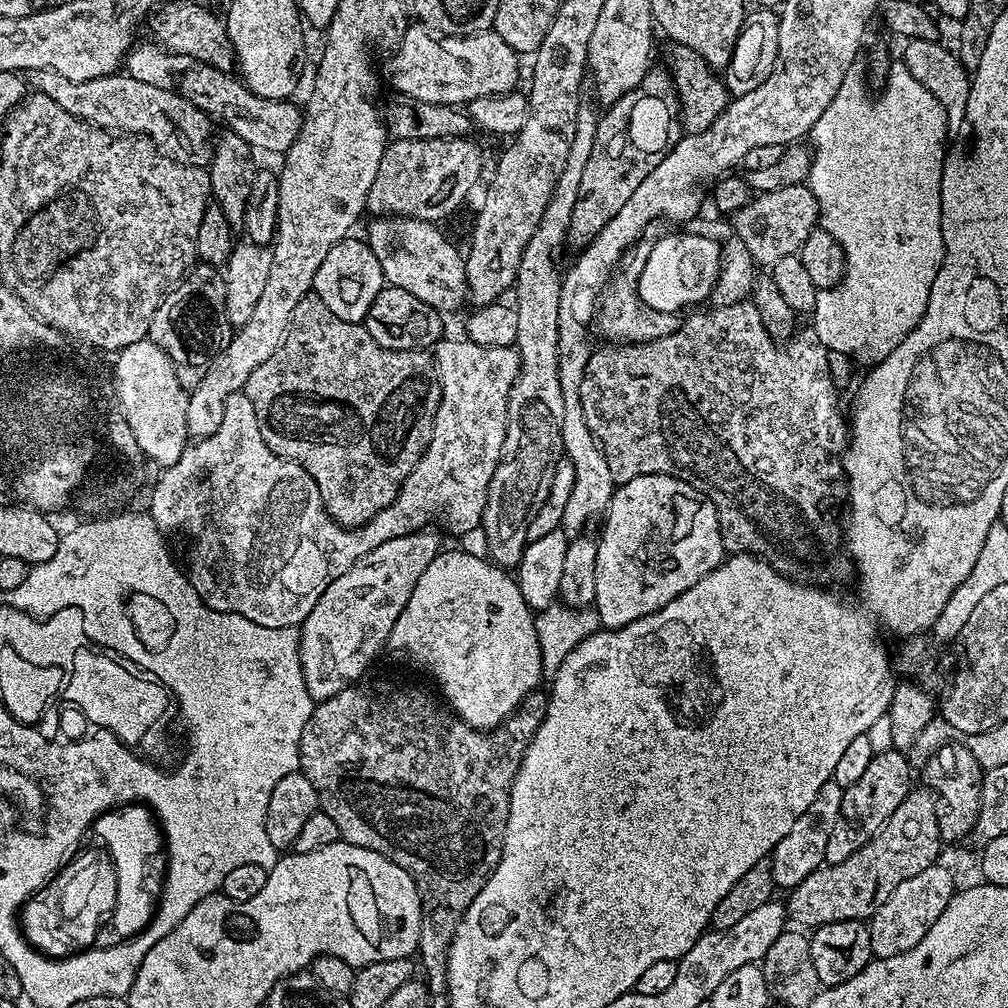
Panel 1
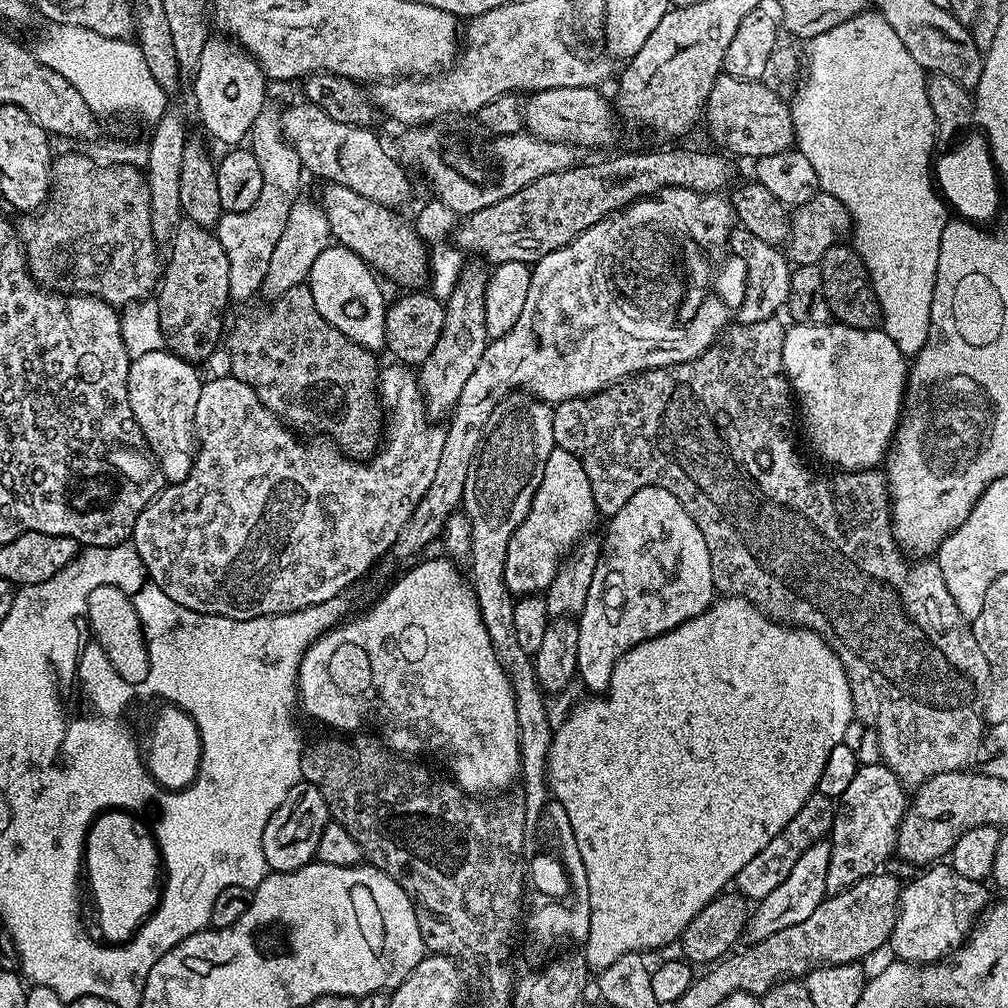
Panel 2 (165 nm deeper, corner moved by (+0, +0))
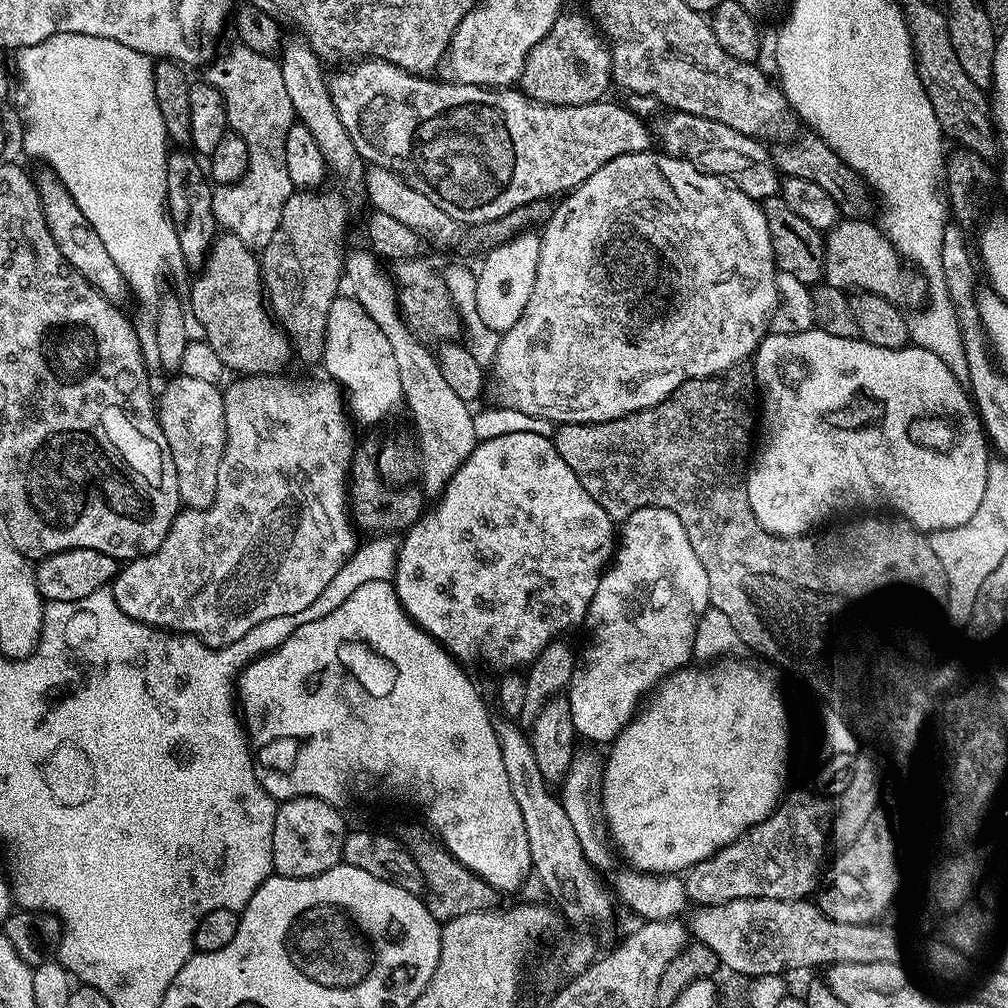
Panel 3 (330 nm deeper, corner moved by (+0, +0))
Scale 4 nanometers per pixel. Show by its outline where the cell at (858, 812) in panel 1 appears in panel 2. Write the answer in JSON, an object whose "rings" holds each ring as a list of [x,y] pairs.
{"rings":[[[883,762],[861,764],[850,786],[838,797],[830,833],[830,866],[826,877],[828,894],[854,886],[862,878],[881,871],[896,852],[900,823],[906,811],[906,790]]]}

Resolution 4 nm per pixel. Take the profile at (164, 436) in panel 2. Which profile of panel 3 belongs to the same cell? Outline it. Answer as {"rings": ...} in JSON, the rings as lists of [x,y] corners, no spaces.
{"rings":[[[180,374],[173,375],[173,380],[169,382],[164,388],[164,393],[160,396],[160,432],[165,444],[168,445],[168,455],[174,462],[174,470],[178,474],[178,494],[180,495],[181,505],[190,508],[202,508],[212,502],[212,498],[216,493],[216,487],[218,486],[218,466],[222,462],[222,454],[224,453],[224,400],[222,392],[215,383],[203,381],[201,378],[184,374],[184,377],[178,376]]]}

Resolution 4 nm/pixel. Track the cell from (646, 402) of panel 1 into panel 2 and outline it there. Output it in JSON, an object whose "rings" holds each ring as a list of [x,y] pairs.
{"rings":[[[773,318],[763,320],[762,322],[750,322],[749,324],[733,323],[724,329],[716,343],[711,344],[701,356],[695,356],[694,359],[688,360],[684,364],[675,364],[669,368],[651,368],[648,372],[637,372],[636,375],[628,376],[626,379],[618,381],[617,384],[611,384],[609,388],[604,388],[601,392],[596,392],[592,396],[585,396],[578,400],[567,400],[566,402],[555,405],[552,409],[554,442],[557,448],[574,454],[574,458],[578,458],[582,462],[582,470],[586,470],[586,478],[590,478],[590,486],[594,490],[596,511],[601,517],[611,518],[614,514],[618,514],[618,510],[622,510],[622,506],[626,506],[626,502],[630,502],[630,498],[634,498],[634,494],[638,494],[638,490],[642,490],[646,486],[658,486],[659,488],[670,490],[670,494],[674,494],[674,498],[678,498],[678,502],[682,502],[682,506],[690,514],[690,518],[694,518],[698,530],[702,530],[702,534],[706,538],[706,550],[710,550],[710,574],[712,575],[713,589],[724,596],[741,596],[743,600],[748,600],[755,608],[759,608],[760,611],[773,622],[817,632],[817,634],[832,647],[834,654],[842,662],[842,666],[844,667],[842,675],[850,682],[855,719],[859,721],[859,723],[861,720],[861,722],[864,723],[862,725],[877,732],[877,738],[880,740],[881,761],[898,778],[898,782],[905,790],[917,790],[924,785],[925,780],[934,778],[934,774],[963,772],[981,763],[982,757],[980,758],[980,755],[984,752],[984,736],[986,740],[984,707],[988,701],[988,687],[992,684],[990,662],[986,662],[986,654],[982,654],[982,646],[978,646],[978,638],[974,638],[969,617],[964,616],[962,610],[958,610],[958,602],[954,602],[953,595],[951,595],[950,590],[946,588],[946,578],[942,576],[942,570],[936,565],[935,559],[912,558],[916,560],[907,560],[907,558],[904,557],[907,556],[905,549],[900,547],[899,540],[896,539],[896,535],[892,532],[892,501],[888,490],[887,475],[880,470],[861,470],[859,472],[836,470],[831,473],[833,476],[815,476],[815,474],[804,465],[803,458],[796,453],[798,408],[794,403],[794,393],[788,384],[787,376],[784,374],[784,363],[782,362],[782,342],[784,341],[786,328],[785,325],[780,325],[778,321],[779,319]]]}

